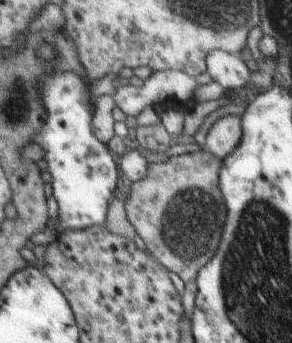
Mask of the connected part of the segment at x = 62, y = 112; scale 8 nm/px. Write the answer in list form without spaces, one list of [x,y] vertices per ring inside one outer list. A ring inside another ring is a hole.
[[[61,70],[54,71],[53,77],[46,77],[44,79],[44,84],[42,85],[42,97],[47,108],[50,110],[50,120],[47,126],[39,131],[38,134],[33,138],[34,142],[41,144],[41,146],[46,150],[45,160],[49,162],[49,170],[53,176],[54,184],[54,195],[57,198],[59,204],[59,216],[60,224],[57,228],[58,233],[66,233],[67,231],[73,229],[86,229],[87,227],[94,227],[95,225],[105,225],[108,219],[108,214],[110,212],[109,207],[111,201],[115,198],[115,190],[117,190],[117,184],[119,184],[119,176],[121,176],[121,170],[119,170],[119,158],[109,149],[106,144],[103,144],[95,131],[93,130],[93,112],[91,112],[91,92],[89,91],[94,80],[87,81],[86,78],[82,78],[77,73],[62,72]]]

